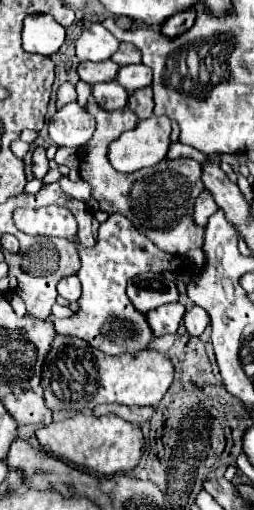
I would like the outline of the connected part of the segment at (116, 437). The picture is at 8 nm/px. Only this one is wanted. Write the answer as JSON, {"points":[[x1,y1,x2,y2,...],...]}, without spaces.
{"points":[[75,415,59,423,39,427,37,439,43,451,49,455,55,455,71,465,85,467,97,475,117,475,131,471,133,467,137,467,145,449,141,427,117,415]]}

